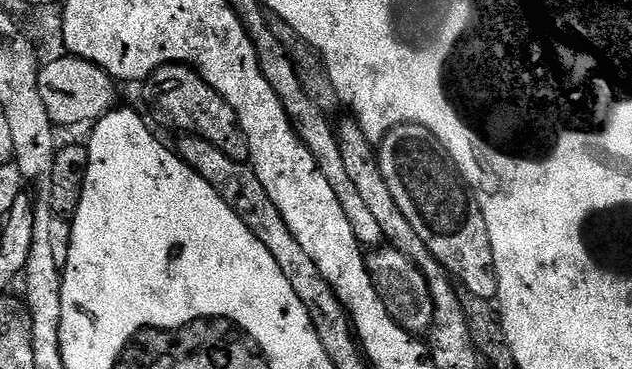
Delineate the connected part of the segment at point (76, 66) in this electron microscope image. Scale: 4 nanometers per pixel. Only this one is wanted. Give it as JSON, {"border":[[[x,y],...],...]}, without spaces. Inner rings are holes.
{"border":[[[74,57],[62,58],[52,63],[44,62],[39,68],[41,100],[44,101],[51,122],[60,128],[75,127],[78,123],[94,124],[116,106],[116,80],[89,61]]]}

